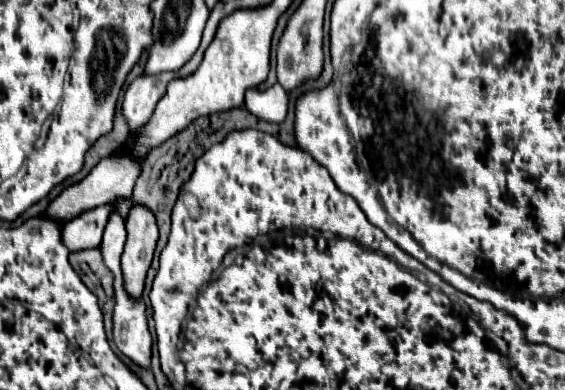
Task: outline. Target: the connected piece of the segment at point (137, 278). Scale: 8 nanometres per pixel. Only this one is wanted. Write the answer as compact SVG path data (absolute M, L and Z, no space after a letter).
M134 206L126 220L128 240L122 254L122 274L126 292L138 300L144 290L146 272L152 264L152 254L158 240L156 220L144 206Z

